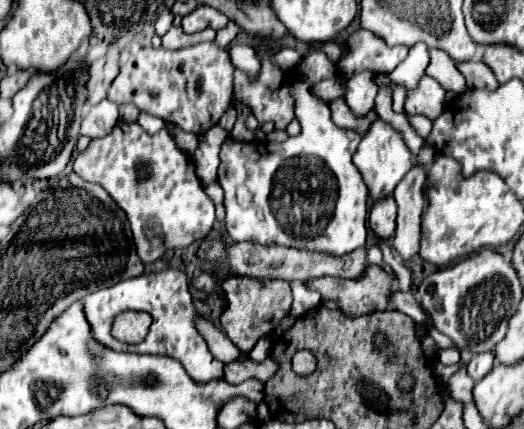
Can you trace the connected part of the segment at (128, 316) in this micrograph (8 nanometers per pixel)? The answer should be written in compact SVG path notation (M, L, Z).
M128 310L114 318L112 336L120 342L138 344L144 340L150 324L152 324L152 318L147 312Z

